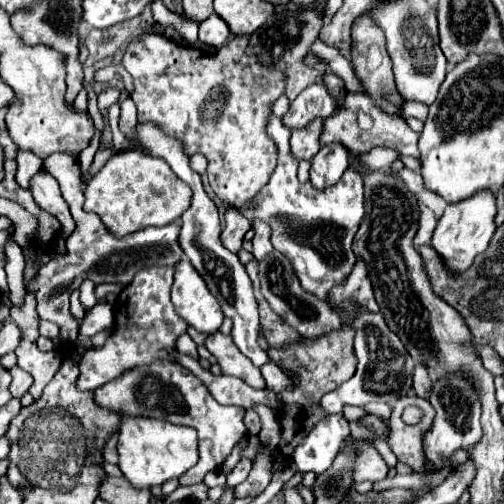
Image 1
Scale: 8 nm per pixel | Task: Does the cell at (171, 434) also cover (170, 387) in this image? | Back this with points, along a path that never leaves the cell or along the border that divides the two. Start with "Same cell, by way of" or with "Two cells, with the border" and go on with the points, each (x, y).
Two cells, with the border (123, 418), (160, 418), (176, 425), (182, 424), (195, 429), (199, 443), (198, 462), (178, 479)

